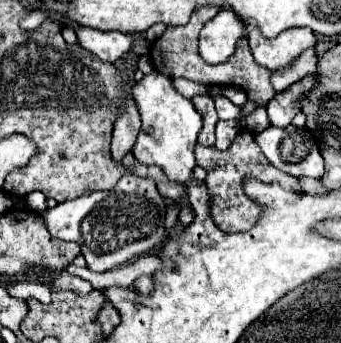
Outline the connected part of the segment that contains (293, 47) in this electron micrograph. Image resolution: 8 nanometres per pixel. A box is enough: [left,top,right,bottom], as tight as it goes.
[246,25,316,71]

